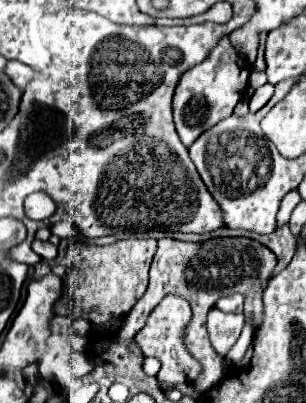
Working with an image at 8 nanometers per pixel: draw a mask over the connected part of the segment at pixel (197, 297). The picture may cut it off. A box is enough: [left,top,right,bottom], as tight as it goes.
[116,237,276,367]

